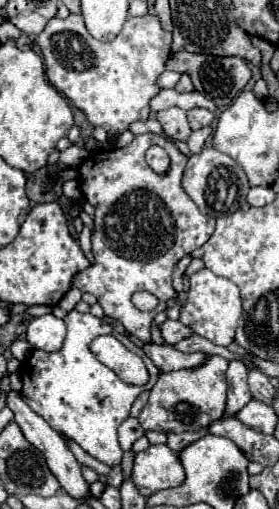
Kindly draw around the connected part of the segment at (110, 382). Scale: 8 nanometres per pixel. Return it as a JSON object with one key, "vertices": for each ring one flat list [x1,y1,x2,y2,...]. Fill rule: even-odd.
{"vertices":[[74,309,64,319,68,327,64,347,56,353,33,350,30,357,22,363,20,377,24,387,20,395,30,405,30,409,36,411,54,431,74,439,88,455,92,455,100,463,116,467,122,461,122,449,118,445,118,427,128,417,136,397,142,391,154,387,160,371,154,367,154,363,146,357,146,353,140,347,136,347,130,339,120,335,110,323,94,317,92,313,78,313],[98,335,114,335,130,351,140,355,148,367,150,381,144,387,126,385,124,381,120,381,118,375,110,371,106,365,102,365,88,349,90,341]]}

